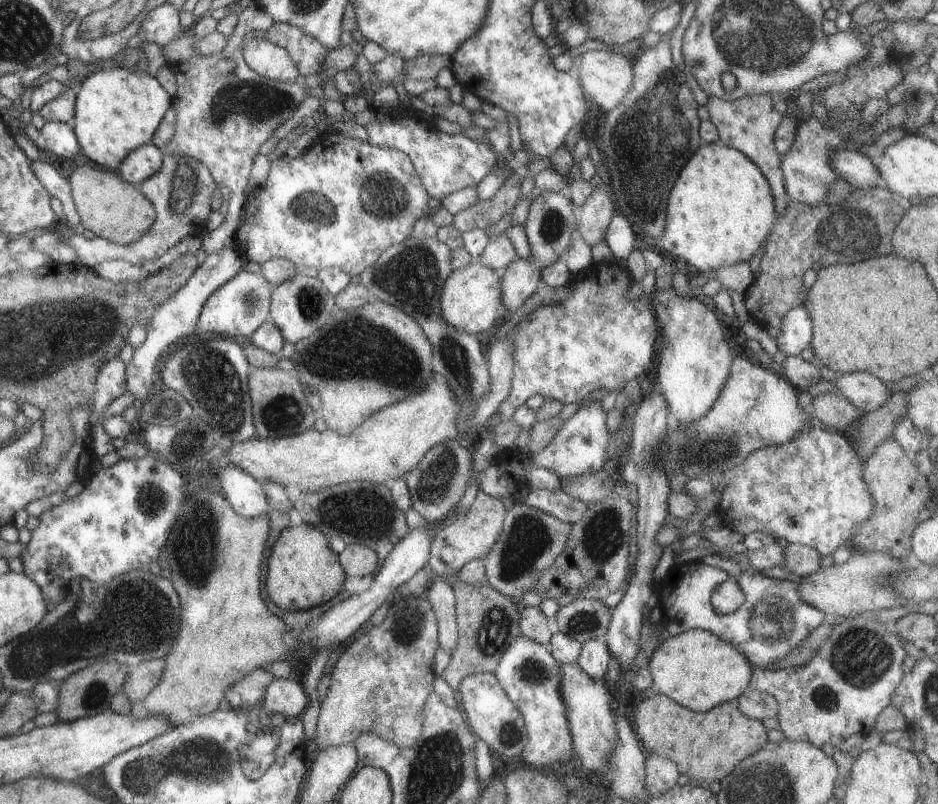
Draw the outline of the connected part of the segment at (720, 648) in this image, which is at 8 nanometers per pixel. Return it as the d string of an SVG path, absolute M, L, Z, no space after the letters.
M690 629L673 637L667 636L653 650L647 665L652 675L652 686L649 694L666 695L678 704L696 712L706 712L706 710L710 710L719 704L737 700L740 712L748 718L765 721L777 716L779 706L776 699L770 694L753 689L749 685L754 668L744 654L736 650L730 643L708 631Z

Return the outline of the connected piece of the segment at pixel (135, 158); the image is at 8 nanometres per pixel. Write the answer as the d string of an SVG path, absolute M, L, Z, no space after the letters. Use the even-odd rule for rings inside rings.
M151 142L133 150L119 164L120 176L130 184L140 186L142 181L150 178L160 170L164 160L163 152Z

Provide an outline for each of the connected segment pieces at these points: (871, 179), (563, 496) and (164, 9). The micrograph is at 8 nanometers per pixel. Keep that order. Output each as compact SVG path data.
M831 148L831 165L839 178L849 182L853 188L869 189L877 186L879 172L870 158L860 151Z
M561 488L558 490L534 489L522 503L551 514L569 525L578 522L589 505L566 494Z
M166 2L148 13L148 16L141 22L135 39L130 40L127 46L142 49L142 40L148 40L161 47L182 34L183 30L184 28L180 27L179 8Z

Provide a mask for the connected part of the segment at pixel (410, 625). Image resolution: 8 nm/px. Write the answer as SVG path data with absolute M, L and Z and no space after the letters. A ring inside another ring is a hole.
M397 591L392 596L392 599L393 601L391 607L382 623L374 625L373 628L369 632L366 632L365 635L356 636L356 639L351 646L346 649L344 654L340 656L333 666L333 671L330 675L330 686L328 688L326 698L324 698L324 701L321 702L320 705L320 715L318 716L318 722L316 725L316 736L313 739L314 745L317 746L318 751L327 749L329 746L353 745L355 740L364 733L375 734L377 737L383 738L385 741L393 742L396 746L408 748L416 742L416 739L420 736L420 733L423 730L425 715L423 706L425 705L427 696L433 692L432 681L435 679L436 675L433 670L433 658L434 654L436 654L436 650L439 649L437 622L431 605L424 595L420 595L419 598L416 596L407 597Z

